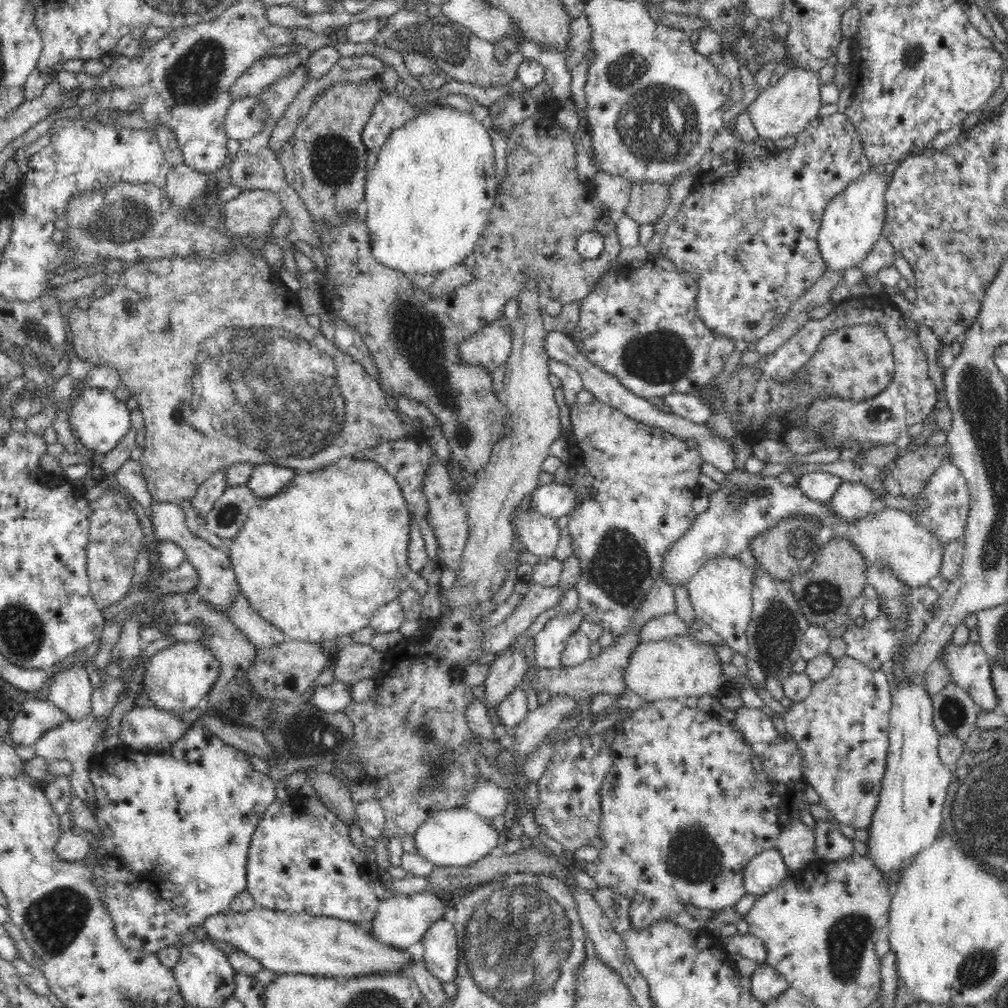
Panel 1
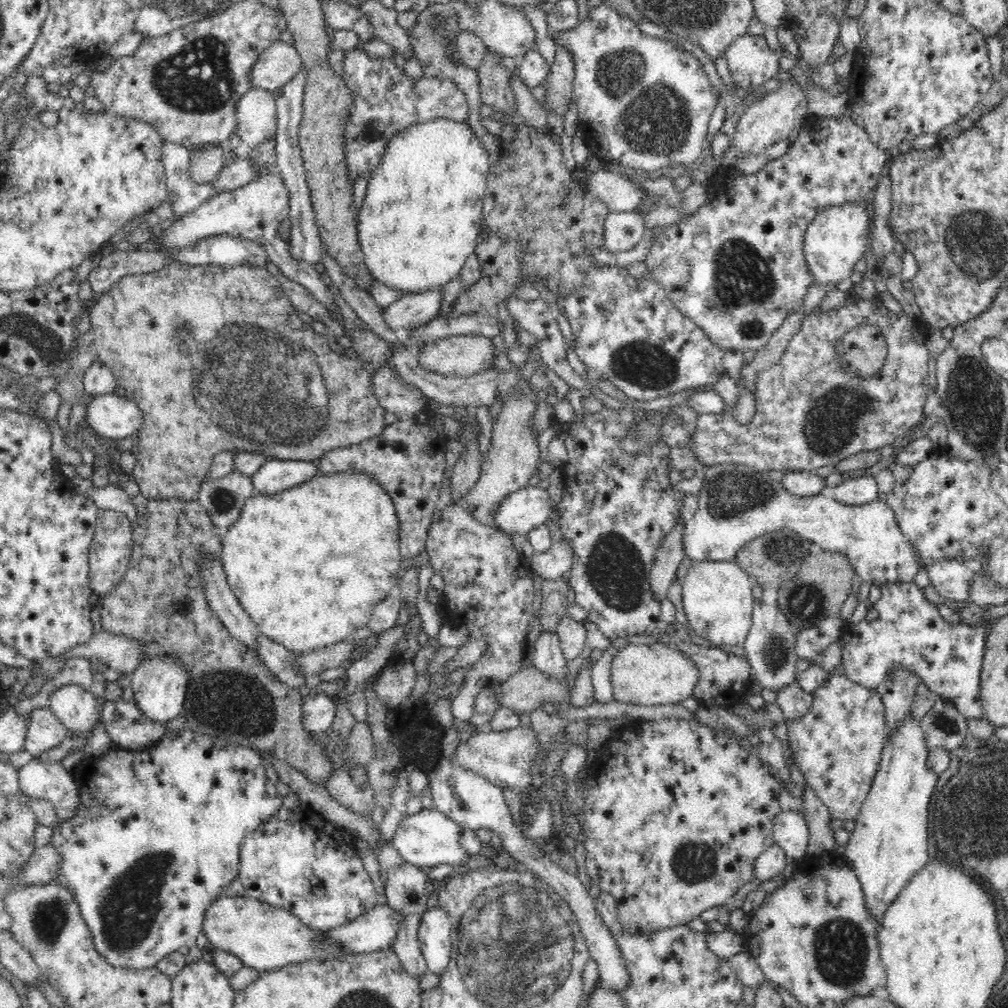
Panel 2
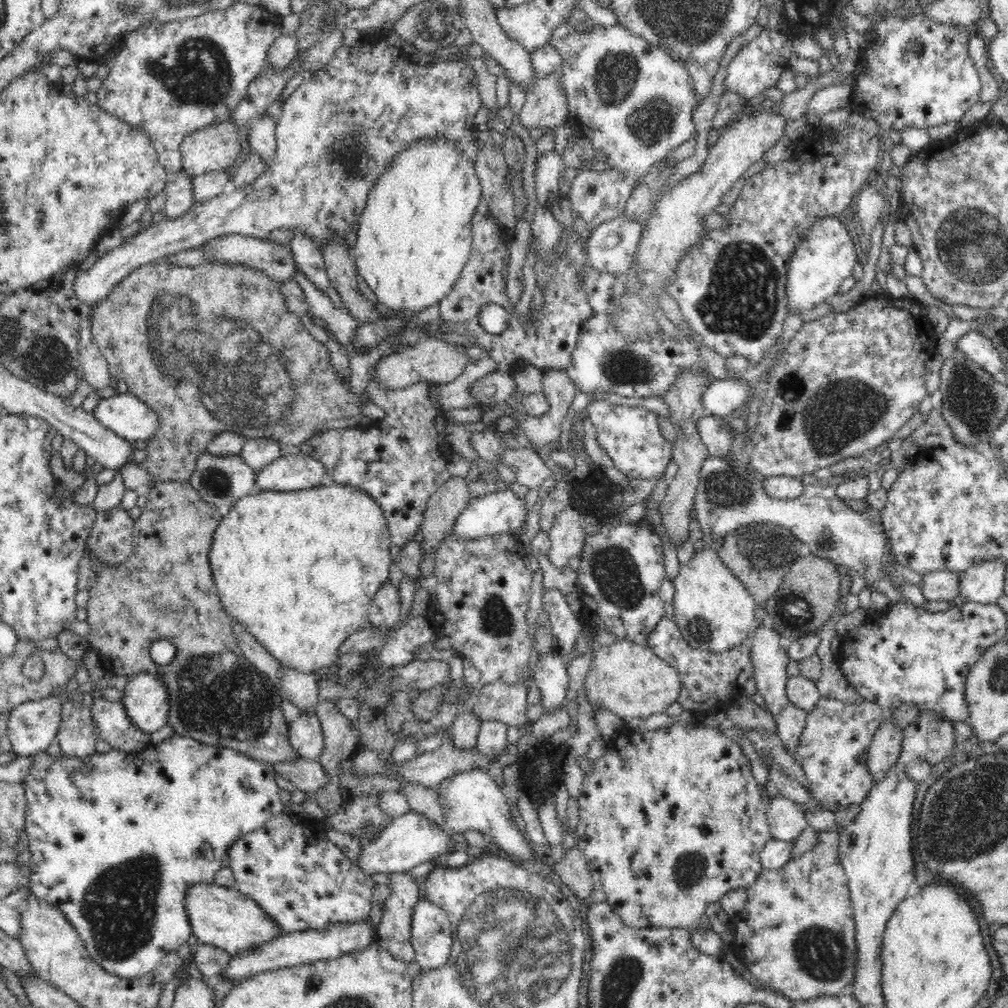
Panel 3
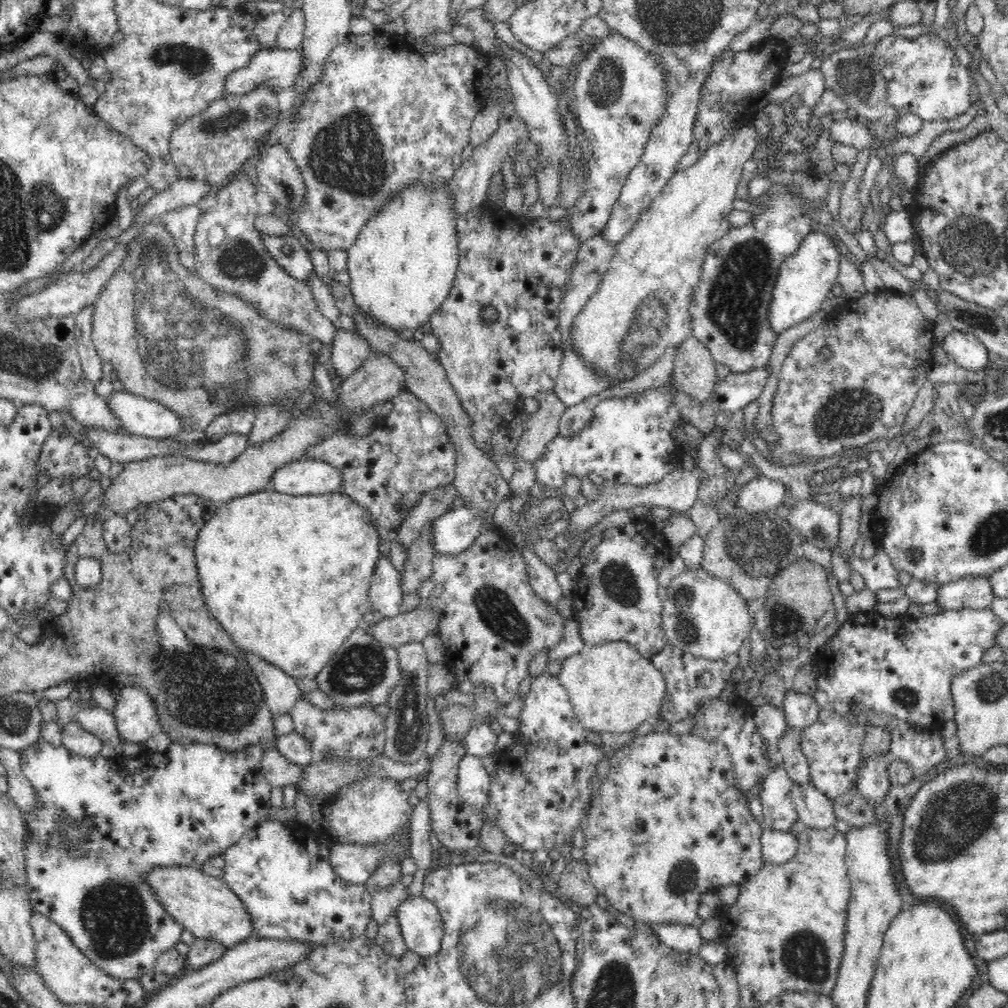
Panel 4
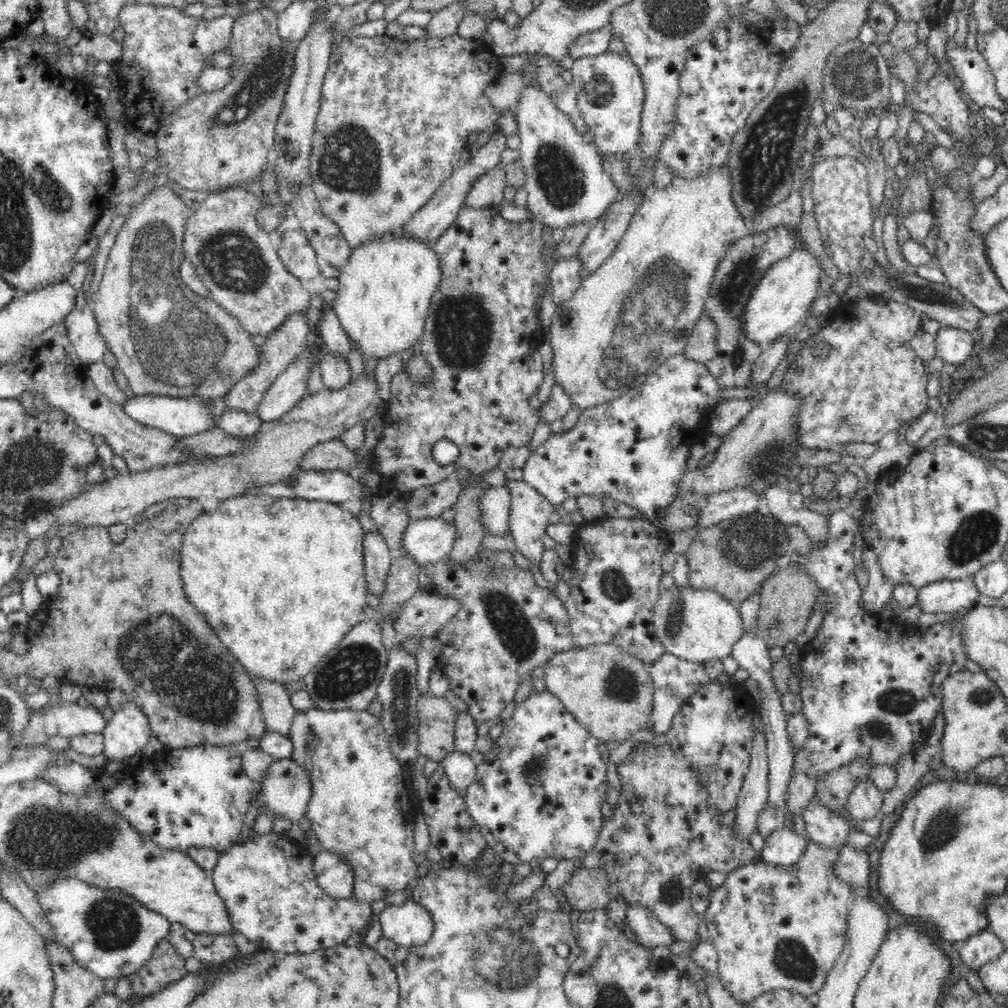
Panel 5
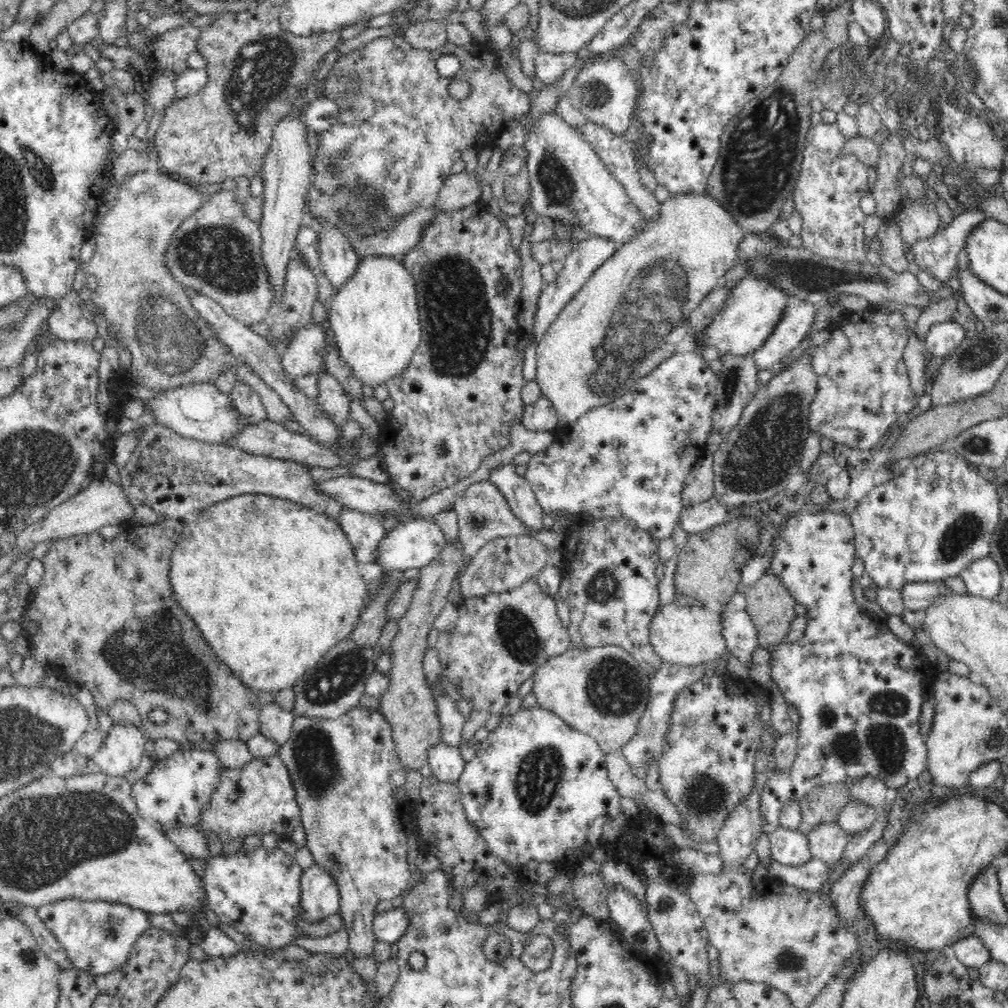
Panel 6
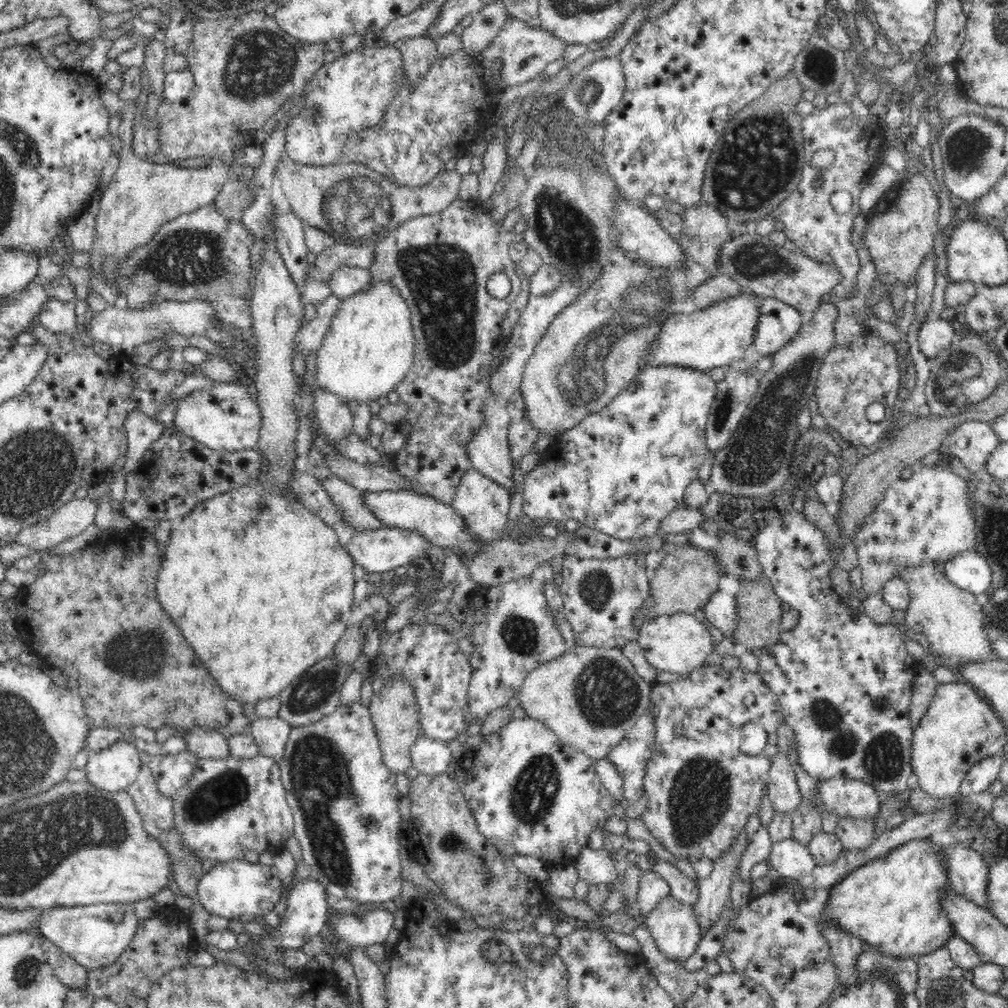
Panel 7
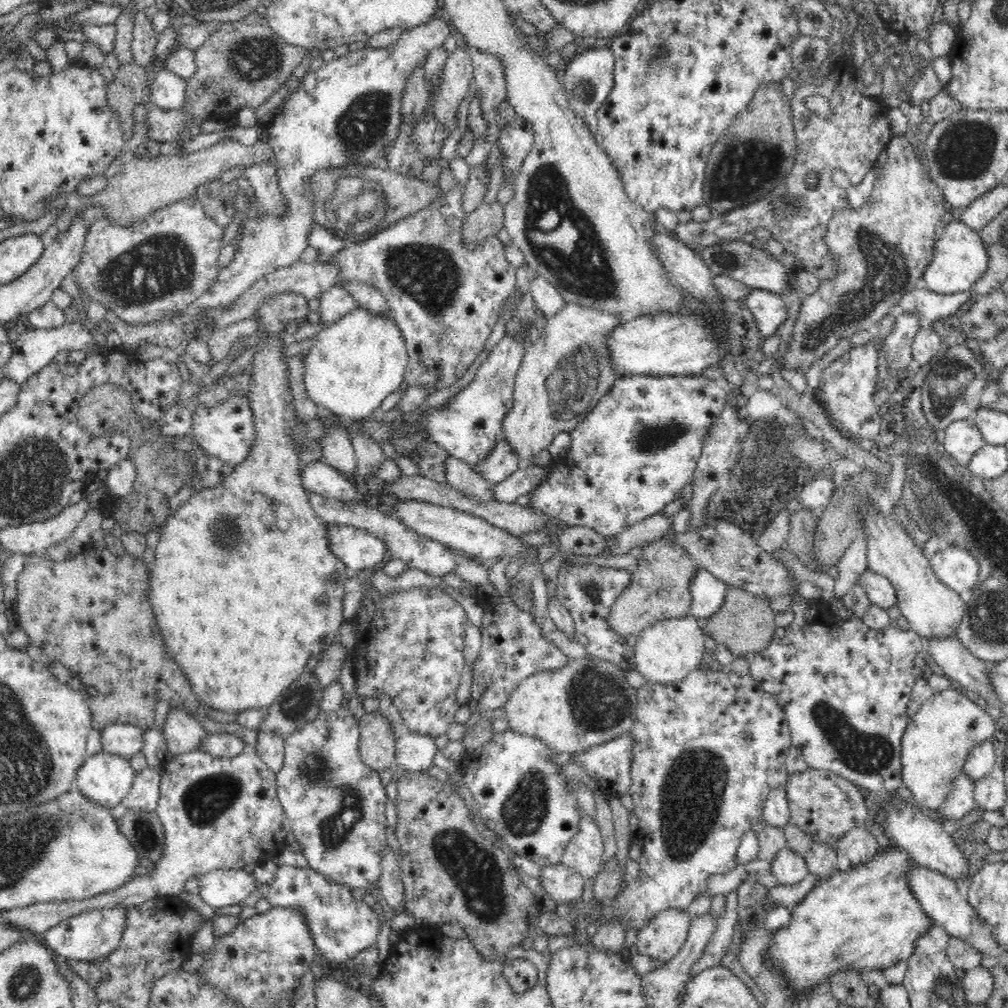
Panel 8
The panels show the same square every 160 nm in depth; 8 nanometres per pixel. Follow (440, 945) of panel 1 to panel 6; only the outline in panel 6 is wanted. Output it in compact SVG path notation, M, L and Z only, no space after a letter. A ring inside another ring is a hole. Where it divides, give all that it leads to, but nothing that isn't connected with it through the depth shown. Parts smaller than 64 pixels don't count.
M394 907L384 911L373 919L373 934L377 941L394 944L406 934L408 928L408 915L402 907Z

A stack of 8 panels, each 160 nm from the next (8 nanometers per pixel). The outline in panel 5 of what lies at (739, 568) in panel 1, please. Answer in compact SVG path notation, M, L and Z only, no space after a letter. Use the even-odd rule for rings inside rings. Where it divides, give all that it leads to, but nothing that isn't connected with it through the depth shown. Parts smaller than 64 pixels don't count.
M674 584L668 589L662 588L653 611L653 627L659 641L665 646L665 652L692 662L720 661L726 656L731 656L734 643L744 632L740 611L730 600L709 589L694 590L690 584L686 587L676 587Z

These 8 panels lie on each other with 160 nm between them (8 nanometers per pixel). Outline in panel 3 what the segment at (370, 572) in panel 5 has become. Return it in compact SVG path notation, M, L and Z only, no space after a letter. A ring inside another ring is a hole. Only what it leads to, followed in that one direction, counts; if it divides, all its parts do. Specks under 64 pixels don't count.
M390 580L382 584L371 602L369 621L372 626L382 629L393 629L401 616L402 603L399 587Z

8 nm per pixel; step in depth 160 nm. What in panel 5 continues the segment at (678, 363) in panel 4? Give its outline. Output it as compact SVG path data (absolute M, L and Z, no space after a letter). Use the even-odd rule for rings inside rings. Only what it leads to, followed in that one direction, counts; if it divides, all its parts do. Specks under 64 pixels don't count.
M704 311L693 333L687 340L687 345L683 352L684 356L706 365L707 362L718 356L716 350L716 334L718 334L716 323L710 320L708 313Z

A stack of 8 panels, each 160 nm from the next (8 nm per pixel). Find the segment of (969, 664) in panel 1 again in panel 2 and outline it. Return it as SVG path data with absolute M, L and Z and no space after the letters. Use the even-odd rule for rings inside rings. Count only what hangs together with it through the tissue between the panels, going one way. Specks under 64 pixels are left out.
M891 583L880 588L882 596L868 610L866 618L858 624L843 625L839 641L843 648L841 668L844 669L845 675L864 688L877 690L884 682L888 670L903 666L917 676L919 684L927 686L941 698L951 700L956 710L966 718L985 717L979 700L980 675L986 650L986 636L990 632L990 622L993 620L982 620L975 624L958 623L958 626L949 625L938 613L936 605L926 599L922 589L913 583Z

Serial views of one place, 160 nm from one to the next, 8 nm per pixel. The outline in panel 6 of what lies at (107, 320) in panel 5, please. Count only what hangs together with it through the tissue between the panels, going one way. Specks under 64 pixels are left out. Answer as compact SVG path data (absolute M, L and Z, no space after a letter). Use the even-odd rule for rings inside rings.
M138 171L122 181L114 206L109 208L104 202L97 206L98 216L92 230L96 250L92 258L80 263L79 267L86 276L92 274L97 280L97 289L91 295L91 302L103 311L107 324L114 327L116 340L119 342L122 339L121 345L124 344L130 350L132 361L129 372L136 385L167 391L194 382L214 383L220 372L228 370L226 364L231 359L231 353L215 336L209 324L194 310L189 291L175 281L165 265L166 248L172 244L173 234L185 218L200 210L204 202L210 200L210 196L197 190L194 184L173 179L164 171Z

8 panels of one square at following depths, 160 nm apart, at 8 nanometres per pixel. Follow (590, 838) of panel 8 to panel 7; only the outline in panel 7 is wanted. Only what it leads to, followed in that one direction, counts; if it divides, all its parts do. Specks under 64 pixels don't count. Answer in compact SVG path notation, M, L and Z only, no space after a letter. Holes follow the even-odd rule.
M589 846L582 847L573 863L579 877L589 884L606 884L610 889L619 884L620 882L617 882L616 864L608 853L604 848L594 850Z

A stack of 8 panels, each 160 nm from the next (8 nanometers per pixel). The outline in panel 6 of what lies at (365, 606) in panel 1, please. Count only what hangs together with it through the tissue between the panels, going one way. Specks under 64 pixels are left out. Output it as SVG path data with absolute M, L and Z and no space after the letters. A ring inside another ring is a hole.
M240 495L236 498L216 502L213 506L204 508L197 516L189 518L185 522L182 532L179 534L170 561L170 585L177 603L189 614L189 617L198 626L202 636L206 639L207 645L218 655L234 676L243 681L243 685L256 693L278 692L293 687L313 664L316 664L326 653L336 646L340 641L349 638L354 630L355 624L359 621L360 613L365 607L362 600L371 594L373 586L362 580L358 570L358 560L354 549L348 540L347 534L337 523L338 520L331 520L323 513L317 513L304 506L286 506L286 500L276 500L276 506L268 506L274 500L260 502L254 506L247 495Z

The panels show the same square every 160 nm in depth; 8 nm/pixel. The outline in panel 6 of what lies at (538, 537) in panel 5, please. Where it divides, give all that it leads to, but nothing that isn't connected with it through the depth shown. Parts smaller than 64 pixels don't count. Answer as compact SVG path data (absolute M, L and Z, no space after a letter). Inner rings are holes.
M511 462L494 468L489 482L500 489L500 492L506 497L512 513L522 520L528 529L534 530L535 535L537 530L544 529L544 511L538 505L530 484L524 477L516 474L516 467Z

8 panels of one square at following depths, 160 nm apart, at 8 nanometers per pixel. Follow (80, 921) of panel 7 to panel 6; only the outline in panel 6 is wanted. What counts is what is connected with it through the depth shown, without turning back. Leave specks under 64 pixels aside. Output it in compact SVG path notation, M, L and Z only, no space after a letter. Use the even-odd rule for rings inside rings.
M64 898L39 906L37 914L38 919L60 942L73 966L94 976L102 976L123 967L138 937L152 928L145 911L105 900Z

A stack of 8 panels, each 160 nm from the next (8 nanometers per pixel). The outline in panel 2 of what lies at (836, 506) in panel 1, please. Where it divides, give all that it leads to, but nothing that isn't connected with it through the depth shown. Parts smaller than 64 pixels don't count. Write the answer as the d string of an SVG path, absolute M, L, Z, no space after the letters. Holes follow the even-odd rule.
M870 476L848 479L840 486L832 486L831 490L835 500L848 506L862 506L880 499L876 480Z

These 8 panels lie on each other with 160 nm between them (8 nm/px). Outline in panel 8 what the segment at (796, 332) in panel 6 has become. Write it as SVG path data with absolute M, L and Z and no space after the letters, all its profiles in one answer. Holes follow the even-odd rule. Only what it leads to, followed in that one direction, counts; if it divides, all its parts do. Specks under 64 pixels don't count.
M752 289L745 298L748 308L756 319L758 329L765 339L770 337L786 320L787 306L783 298L764 289Z

